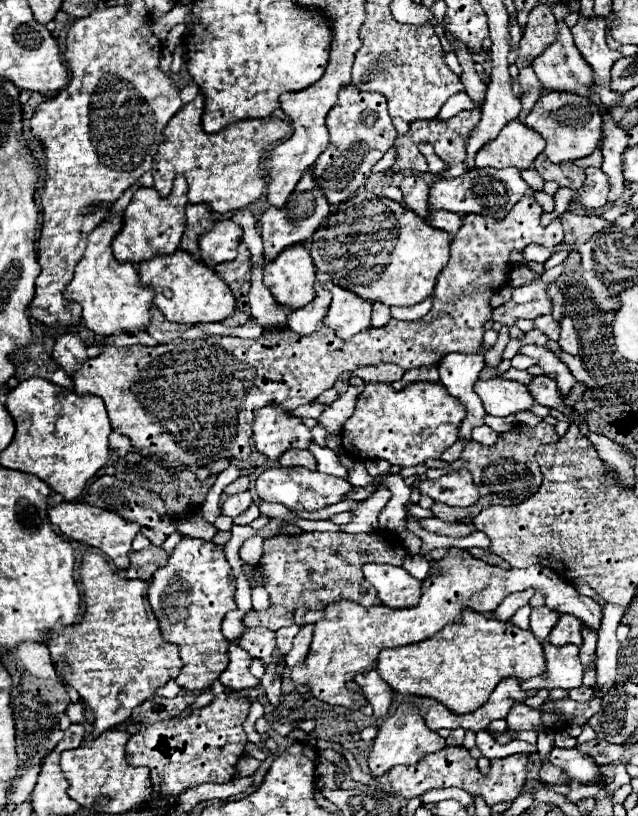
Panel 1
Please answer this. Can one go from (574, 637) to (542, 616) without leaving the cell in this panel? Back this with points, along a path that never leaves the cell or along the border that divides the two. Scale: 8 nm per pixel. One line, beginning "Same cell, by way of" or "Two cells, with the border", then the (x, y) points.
Two cells, with the border (547, 641), (548, 636), (550, 635), (552, 628), (554, 628), (554, 626), (556, 625), (558, 618), (561, 616), (561, 613)

